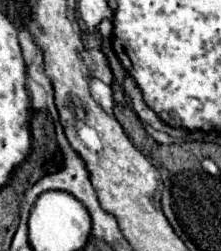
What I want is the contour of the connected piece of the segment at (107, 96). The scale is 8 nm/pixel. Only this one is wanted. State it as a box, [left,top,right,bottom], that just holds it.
[89,79,113,115]

